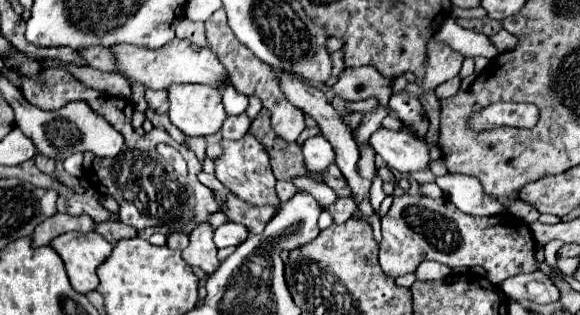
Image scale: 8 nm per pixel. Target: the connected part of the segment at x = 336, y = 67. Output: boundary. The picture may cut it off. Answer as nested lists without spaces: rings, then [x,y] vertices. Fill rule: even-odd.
[[[341,50],[331,53],[331,60],[333,63],[333,68],[330,78],[328,78],[326,85],[332,87],[334,83],[338,80],[340,73],[345,69],[344,65],[344,53]]]

